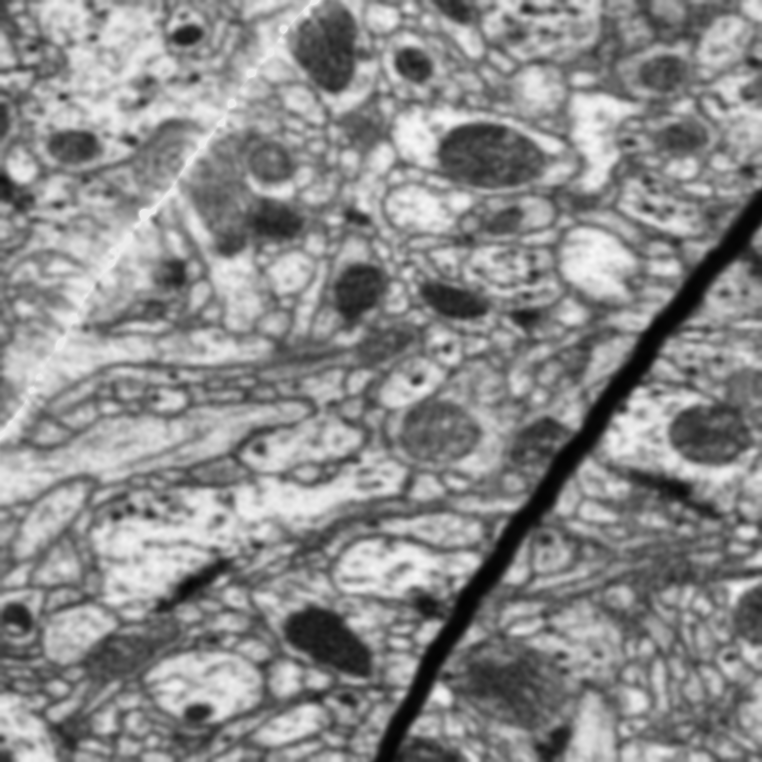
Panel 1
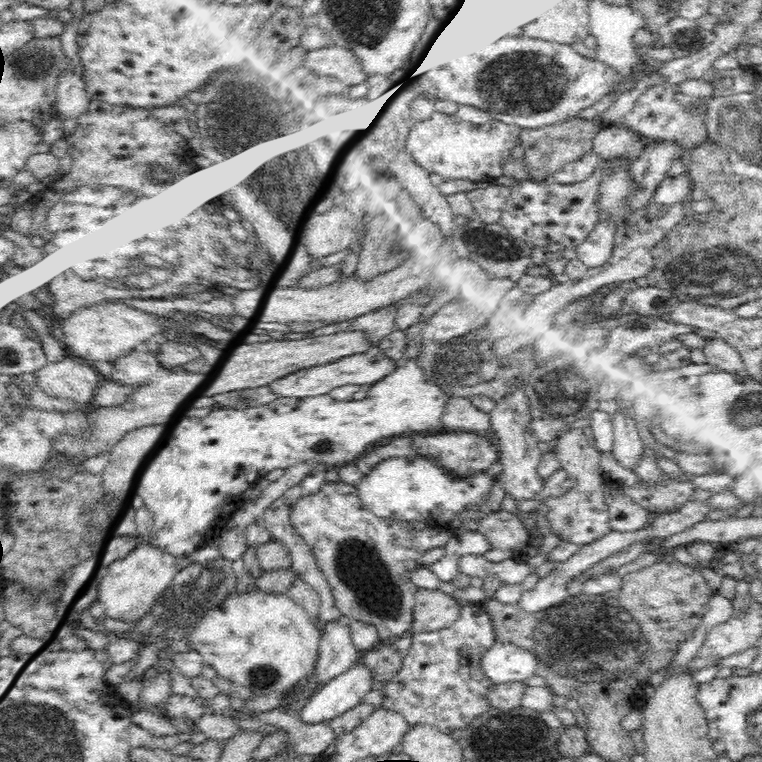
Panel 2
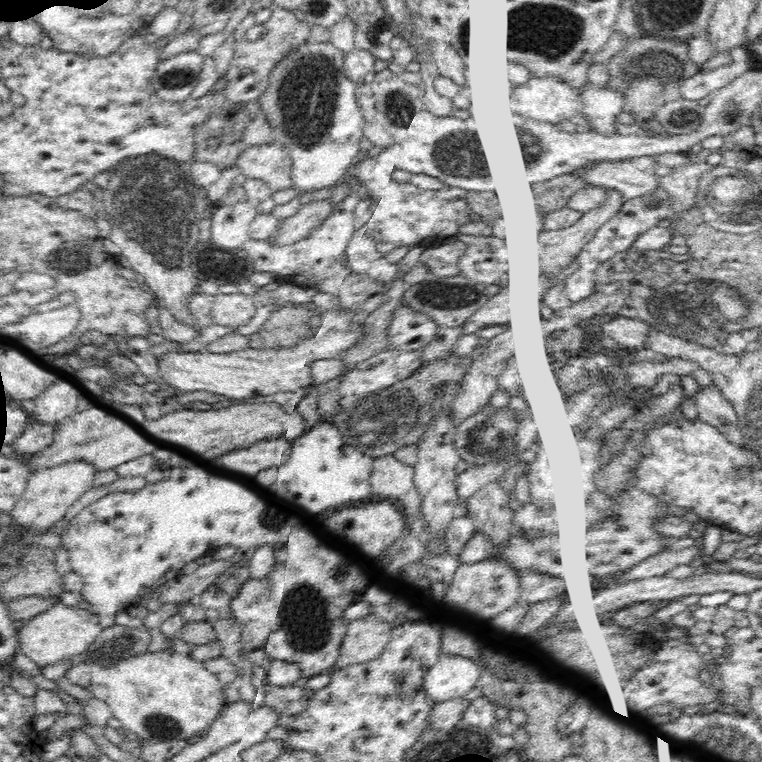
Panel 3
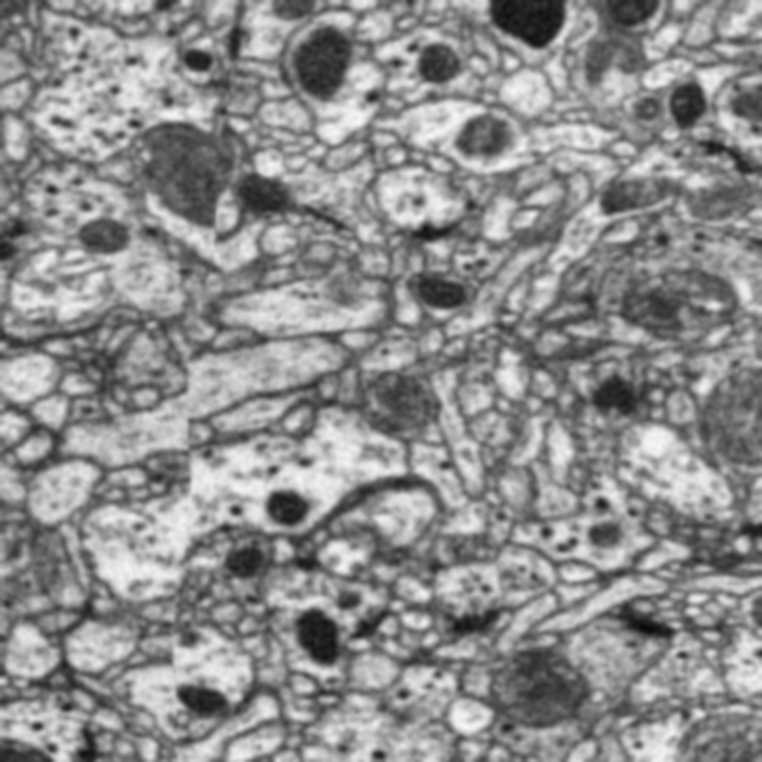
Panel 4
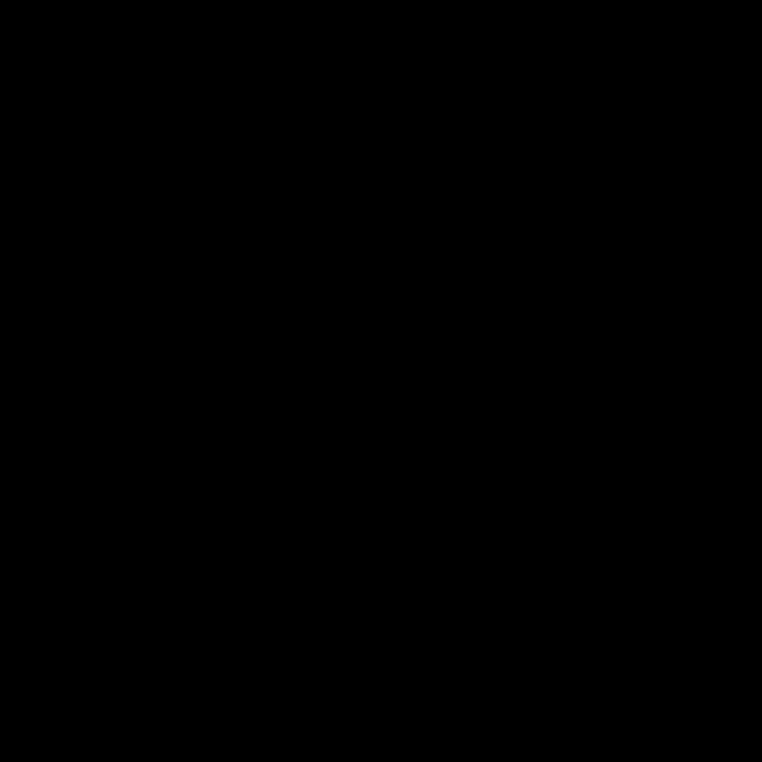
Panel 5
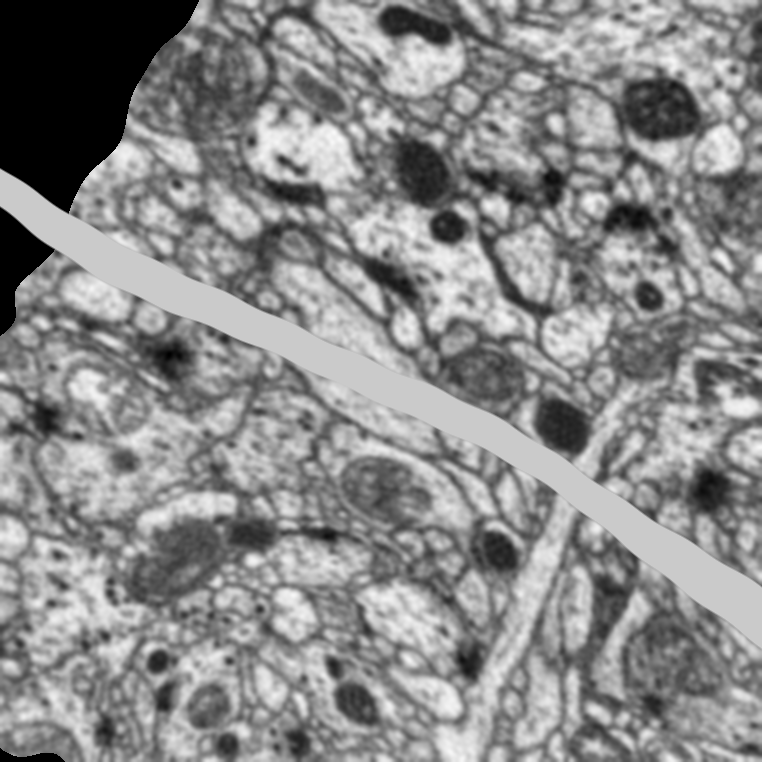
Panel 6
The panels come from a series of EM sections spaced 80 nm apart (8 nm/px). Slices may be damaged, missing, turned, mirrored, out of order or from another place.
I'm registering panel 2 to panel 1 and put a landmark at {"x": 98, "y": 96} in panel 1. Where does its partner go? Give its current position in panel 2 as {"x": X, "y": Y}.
{"x": 155, "y": 44}

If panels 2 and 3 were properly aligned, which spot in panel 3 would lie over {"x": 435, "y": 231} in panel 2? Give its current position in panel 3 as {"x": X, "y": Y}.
{"x": 376, "y": 294}

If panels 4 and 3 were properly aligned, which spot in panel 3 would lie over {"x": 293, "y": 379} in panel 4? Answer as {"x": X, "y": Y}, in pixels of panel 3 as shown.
{"x": 260, "y": 437}

